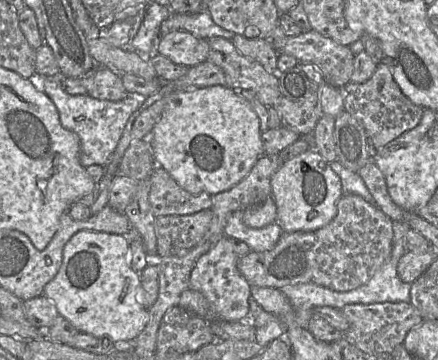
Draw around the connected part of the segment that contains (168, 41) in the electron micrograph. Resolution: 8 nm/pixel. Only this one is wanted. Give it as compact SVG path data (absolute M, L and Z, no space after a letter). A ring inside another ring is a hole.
M177 30L161 36L157 52L176 64L190 68L207 61L209 44L207 39L195 37L184 30Z

